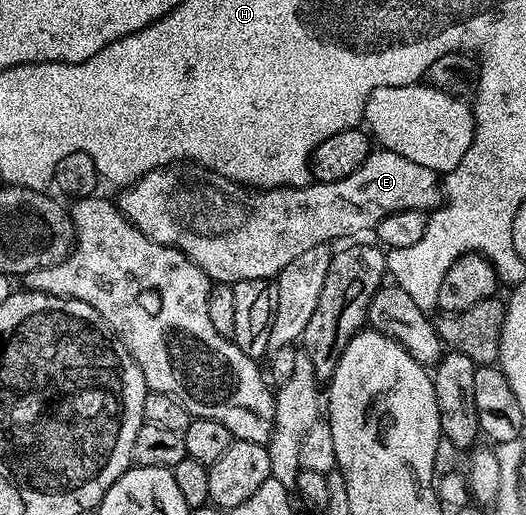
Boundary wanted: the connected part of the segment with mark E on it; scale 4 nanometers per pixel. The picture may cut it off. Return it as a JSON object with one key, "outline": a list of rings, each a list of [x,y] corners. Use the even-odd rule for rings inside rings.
{"outline":[[[382,149],[372,150],[367,156],[367,160],[357,168],[353,173],[349,173],[349,177],[345,177],[341,181],[329,181],[328,183],[308,182],[306,187],[272,187],[270,189],[248,189],[242,187],[239,183],[234,183],[231,179],[221,177],[217,172],[211,171],[208,167],[201,167],[198,163],[189,163],[180,161],[178,163],[170,163],[167,167],[158,167],[149,173],[145,173],[145,177],[141,177],[136,181],[118,192],[117,206],[122,211],[123,216],[130,221],[137,230],[145,232],[153,241],[157,241],[166,247],[178,247],[180,251],[184,251],[196,265],[201,268],[215,283],[237,284],[243,279],[265,279],[274,280],[281,273],[281,269],[285,269],[285,265],[289,265],[289,261],[293,261],[293,257],[301,257],[301,253],[305,253],[305,249],[313,249],[318,243],[330,244],[331,239],[343,239],[346,235],[355,235],[358,231],[370,232],[383,218],[394,211],[404,211],[405,209],[413,209],[414,211],[430,212],[436,206],[435,191],[437,195],[437,183],[435,187],[436,172],[425,169],[425,165],[417,165],[417,161],[409,161],[409,157],[401,157],[401,153],[393,153]]]}

